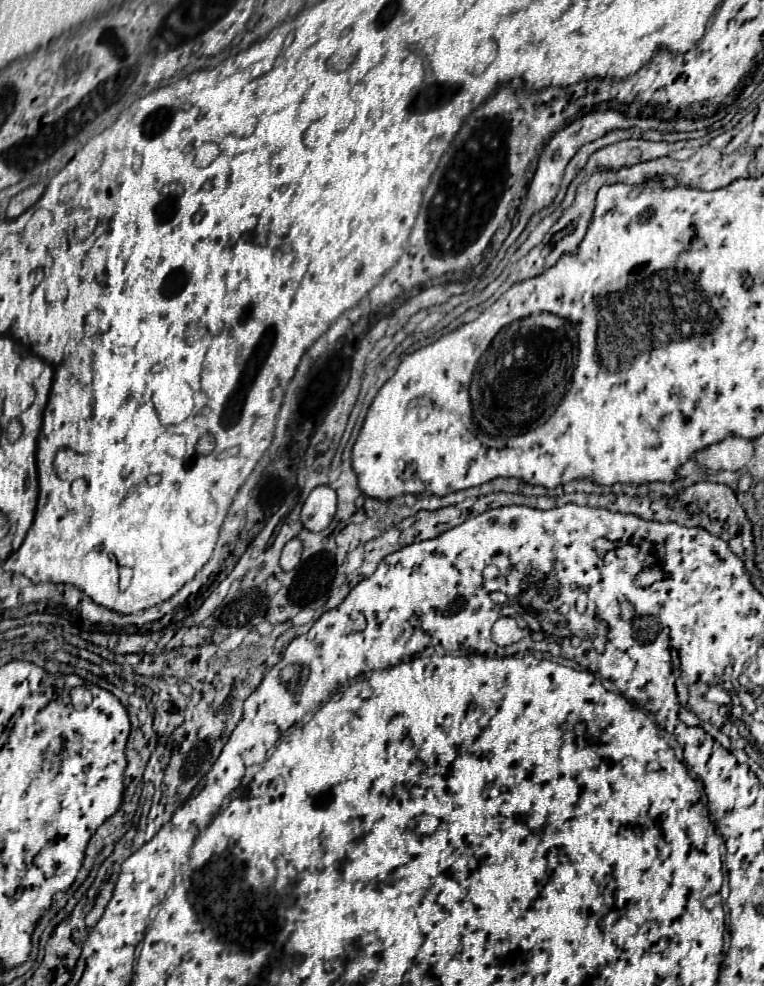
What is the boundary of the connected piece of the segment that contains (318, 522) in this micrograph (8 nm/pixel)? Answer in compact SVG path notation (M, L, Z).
M320 485L312 489L308 499L304 501L300 521L308 531L322 531L330 525L336 513L336 491L328 485Z

